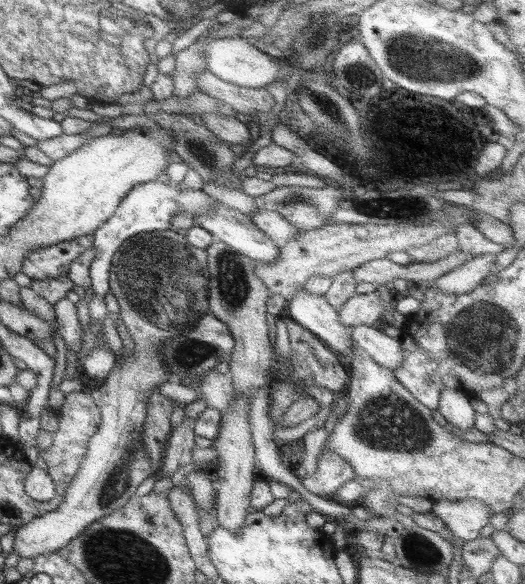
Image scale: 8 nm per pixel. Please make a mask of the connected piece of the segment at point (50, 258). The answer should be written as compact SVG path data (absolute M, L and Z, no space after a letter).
M78 236L70 242L54 244L44 250L36 250L34 254L30 252L24 258L22 274L28 276L30 280L66 276L70 262L74 262L78 254L84 254L86 248L92 248L92 236Z

